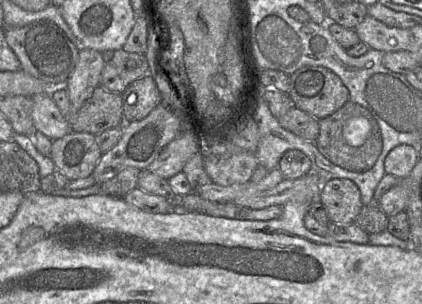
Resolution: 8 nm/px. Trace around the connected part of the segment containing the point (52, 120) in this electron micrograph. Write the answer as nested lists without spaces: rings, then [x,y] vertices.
[[[40,93],[31,98],[34,130],[51,140],[62,138],[72,131],[70,120],[60,112],[50,94]]]

